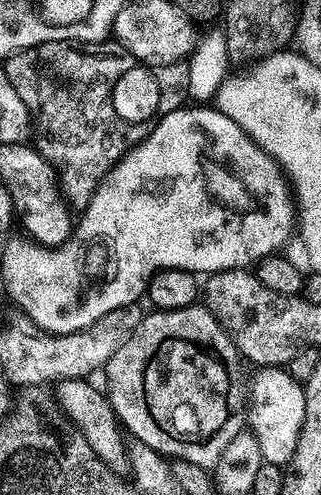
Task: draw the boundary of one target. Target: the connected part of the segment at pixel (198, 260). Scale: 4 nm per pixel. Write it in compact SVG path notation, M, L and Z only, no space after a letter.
M187 104L178 110L174 110L173 112L169 112L165 117L158 119L156 121L155 126L151 131L148 132L147 137L143 139L142 142L138 142L135 147L128 152L127 155L121 161L111 168L111 171L103 177L103 183L100 184L99 187L95 189L93 192L93 196L91 197L91 203L83 209L83 211L78 215L77 221L74 223L73 229L71 231L70 238L67 239L66 242L61 246L56 246L54 248L46 249L44 252L39 252L43 254L39 254L35 258L35 263L31 266L31 271L27 274L27 279L24 280L23 283L20 284L19 290L23 293L23 302L26 307L25 313L28 318L31 319L32 322L35 323L36 326L39 327L40 330L45 330L50 334L72 334L73 332L77 332L78 330L84 330L85 328L89 328L94 322L97 320L101 320L101 316L105 316L109 312L113 312L113 308L125 308L126 306L134 306L140 300L139 297L143 298L144 295L148 293L148 286L151 282L151 279L154 277L156 273L161 270L169 270L169 269L179 269L179 270L188 270L191 271L192 274L196 276L208 276L211 274L217 273L219 270L242 270L244 268L254 267L256 264L263 261L264 258L268 258L271 255L274 255L276 252L282 251L279 250L283 245L287 242L287 237L290 234L293 234L293 227L297 222L297 210L293 205L293 194L289 189L289 183L283 173L280 170L279 166L276 165L273 159L268 156L266 152L264 152L258 144L256 144L250 136L248 136L242 128L238 126L237 123L234 123L233 120L229 118L229 116L225 116L220 112L220 110L216 108L212 108L207 104Z

